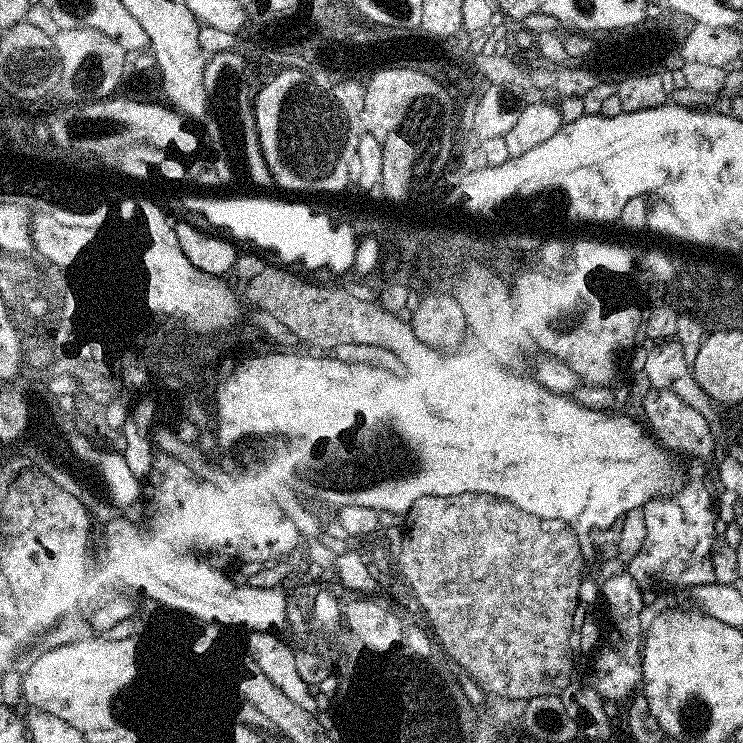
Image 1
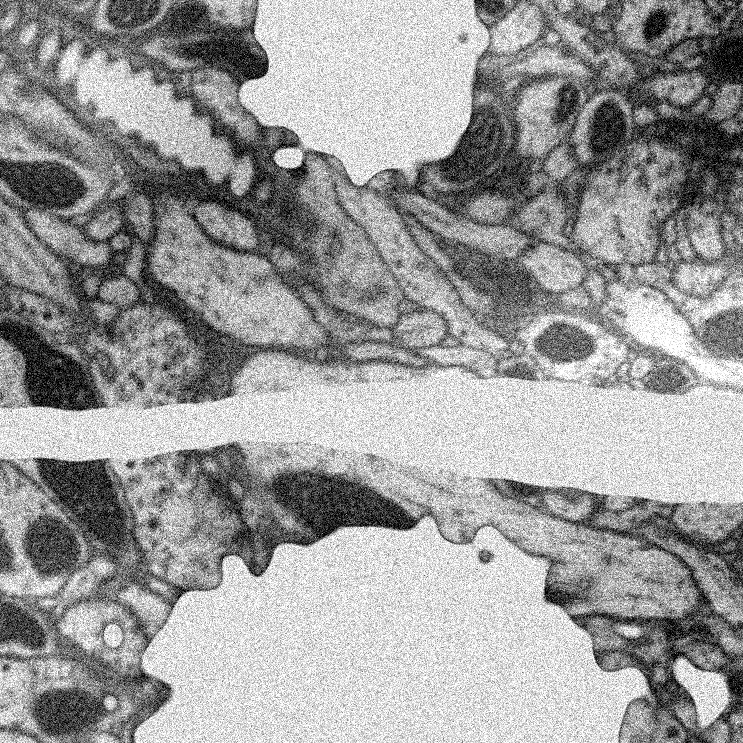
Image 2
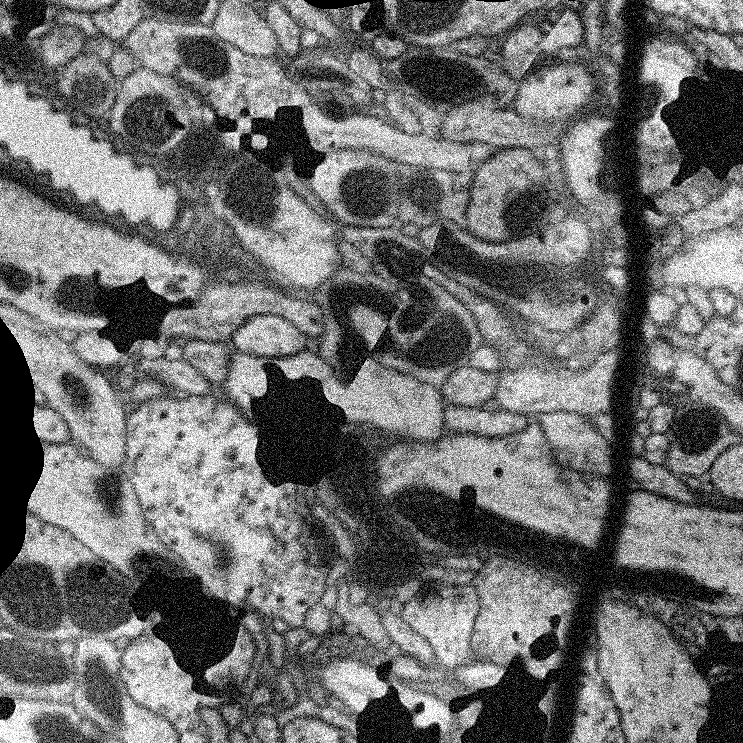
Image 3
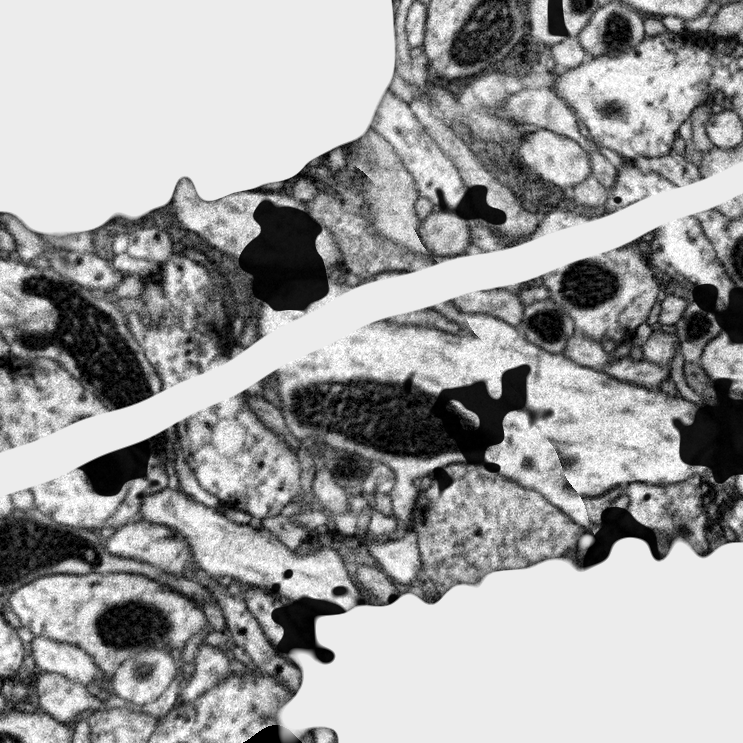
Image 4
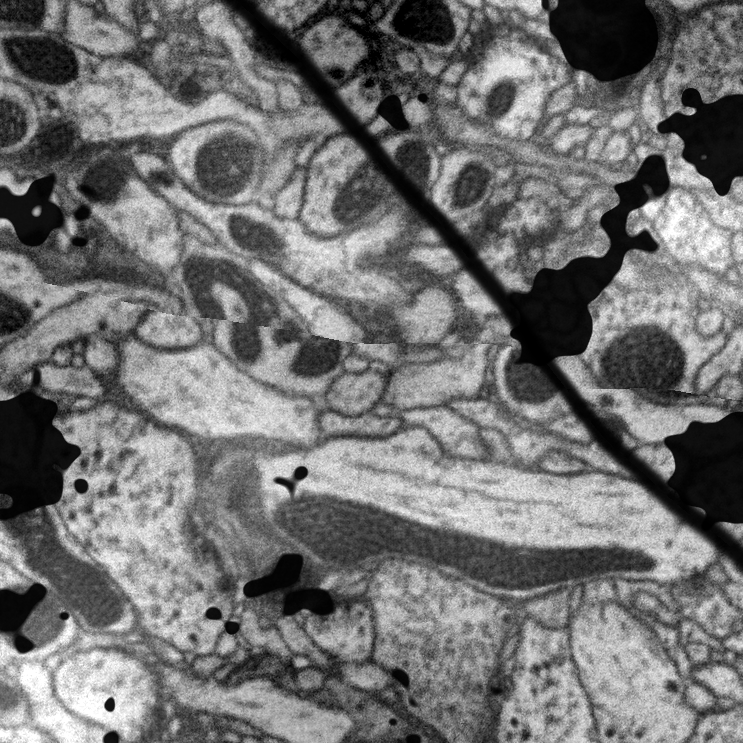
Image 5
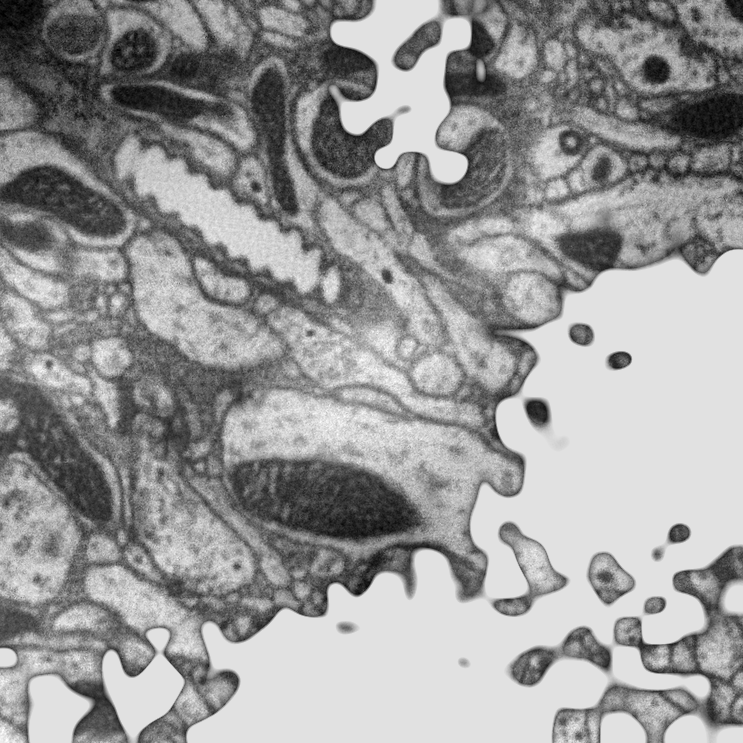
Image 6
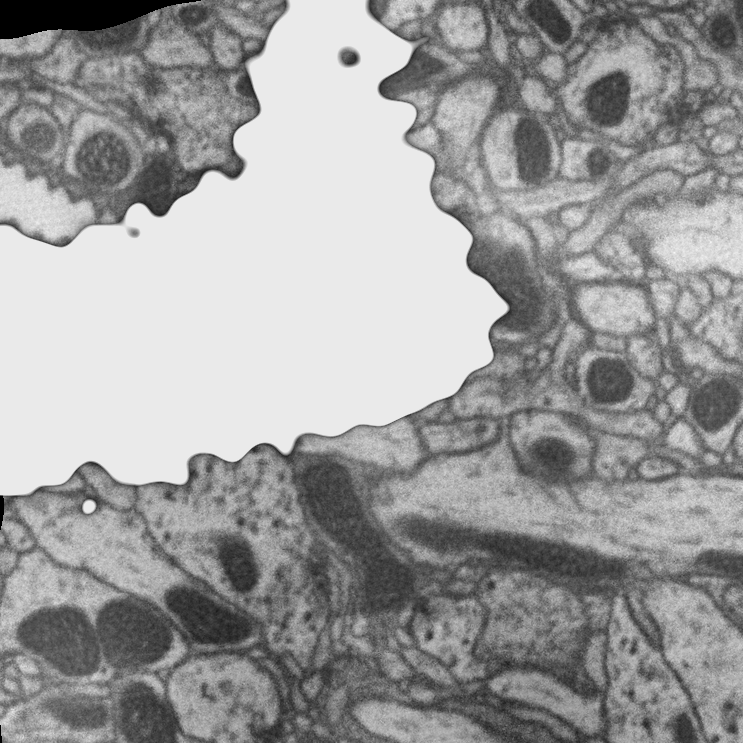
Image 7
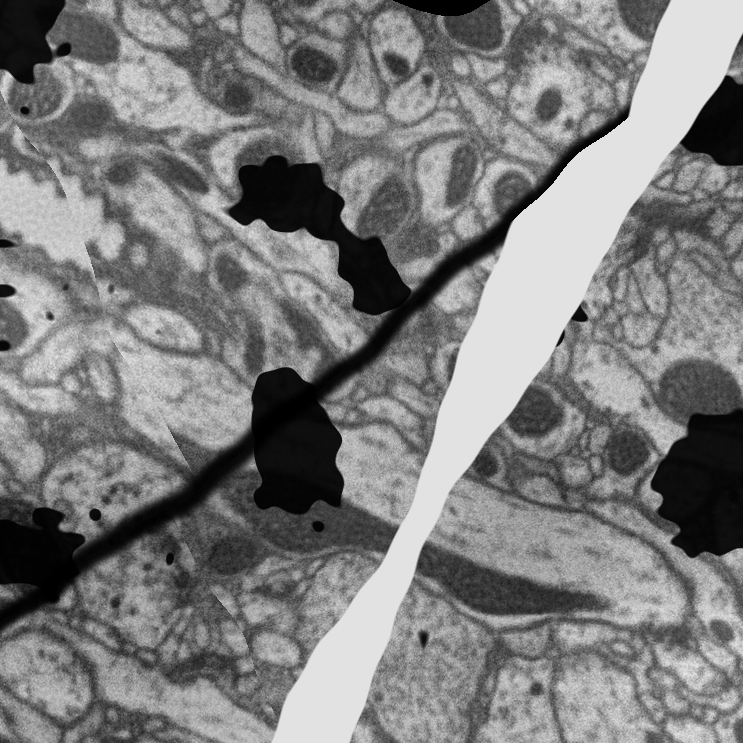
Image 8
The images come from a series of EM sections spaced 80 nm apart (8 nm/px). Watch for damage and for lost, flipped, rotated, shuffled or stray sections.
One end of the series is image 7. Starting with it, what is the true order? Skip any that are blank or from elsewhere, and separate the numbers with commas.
7, 3, 5, 8, 2, 4, 6, 1

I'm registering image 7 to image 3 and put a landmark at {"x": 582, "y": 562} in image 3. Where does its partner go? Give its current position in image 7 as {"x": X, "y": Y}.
{"x": 566, "y": 557}

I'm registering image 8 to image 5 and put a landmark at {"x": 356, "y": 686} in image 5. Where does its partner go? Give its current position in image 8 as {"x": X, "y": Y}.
{"x": 278, "y": 663}

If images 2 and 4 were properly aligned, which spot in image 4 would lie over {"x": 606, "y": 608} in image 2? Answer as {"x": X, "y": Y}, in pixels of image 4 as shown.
{"x": 643, "y": 475}

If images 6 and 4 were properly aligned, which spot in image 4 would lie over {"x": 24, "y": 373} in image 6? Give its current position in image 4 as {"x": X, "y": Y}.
{"x": 59, "y": 272}

